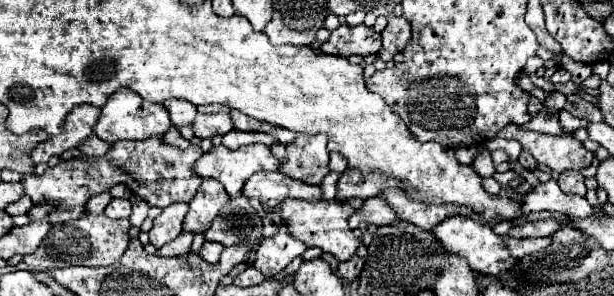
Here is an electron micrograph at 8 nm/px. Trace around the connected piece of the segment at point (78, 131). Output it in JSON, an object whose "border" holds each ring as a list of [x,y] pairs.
{"border":[[[81,104],[69,112],[65,130],[57,136],[47,138],[37,148],[33,148],[31,158],[35,164],[49,162],[51,156],[61,156],[69,148],[77,148],[81,142],[85,142],[93,134],[93,126],[97,124],[101,116],[101,108],[95,108],[91,104]]]}

